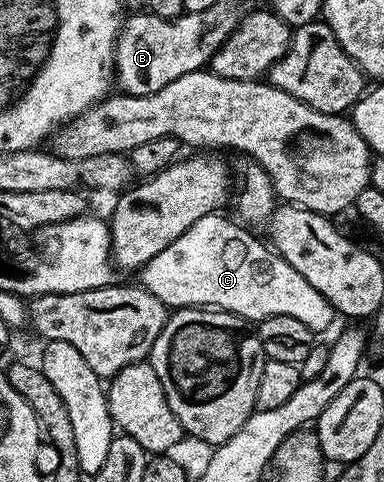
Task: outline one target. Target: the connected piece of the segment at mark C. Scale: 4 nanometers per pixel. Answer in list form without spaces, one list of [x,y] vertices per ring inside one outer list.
[[[214,212],[198,219],[198,223],[194,223],[185,233],[178,235],[178,239],[174,239],[174,243],[170,243],[166,251],[158,251],[154,259],[147,261],[138,273],[138,281],[142,288],[153,293],[163,305],[173,310],[189,307],[223,309],[225,313],[243,317],[249,323],[259,323],[267,317],[290,315],[290,319],[306,323],[306,327],[317,335],[323,334],[323,329],[330,328],[332,317],[334,318],[331,303],[318,290],[310,287],[310,283],[306,283],[306,279],[302,279],[302,275],[298,275],[298,271],[294,271],[294,267],[290,267],[290,263],[286,263],[286,259],[282,259],[275,249],[263,240],[260,242],[252,234],[255,232],[249,231],[231,216],[220,216],[224,215]]]

